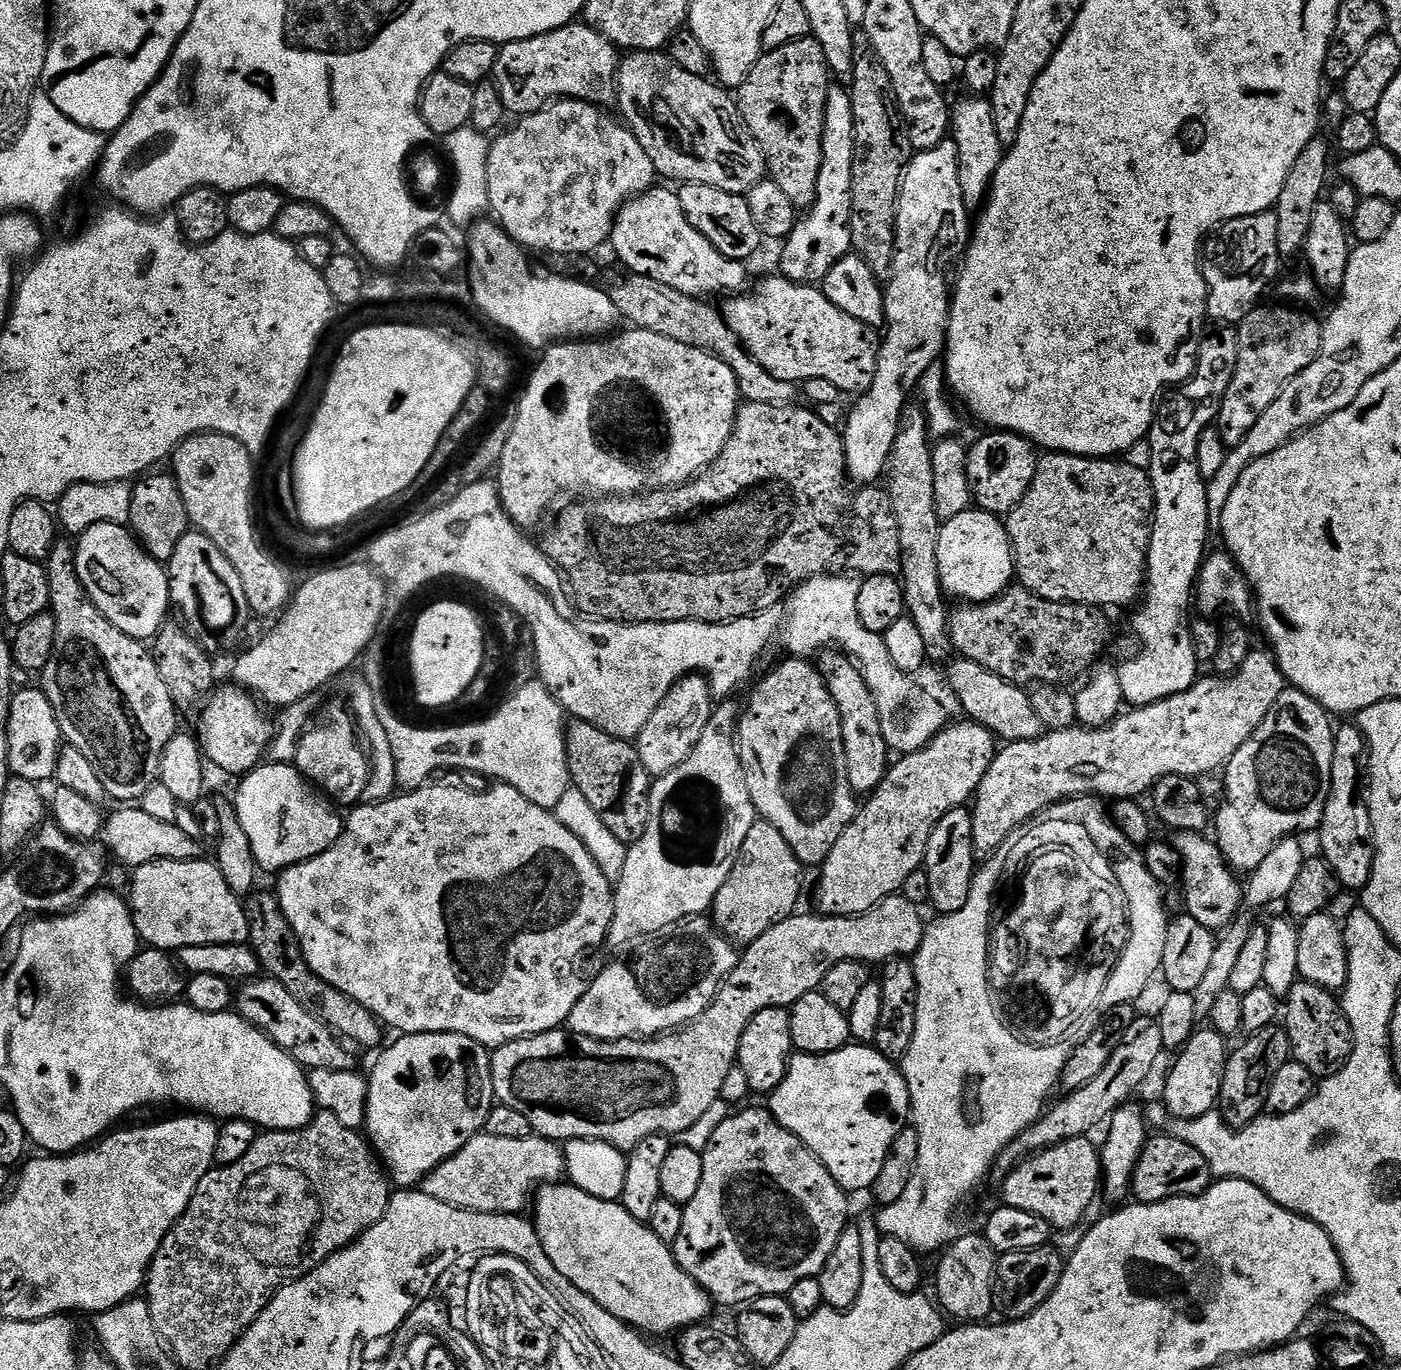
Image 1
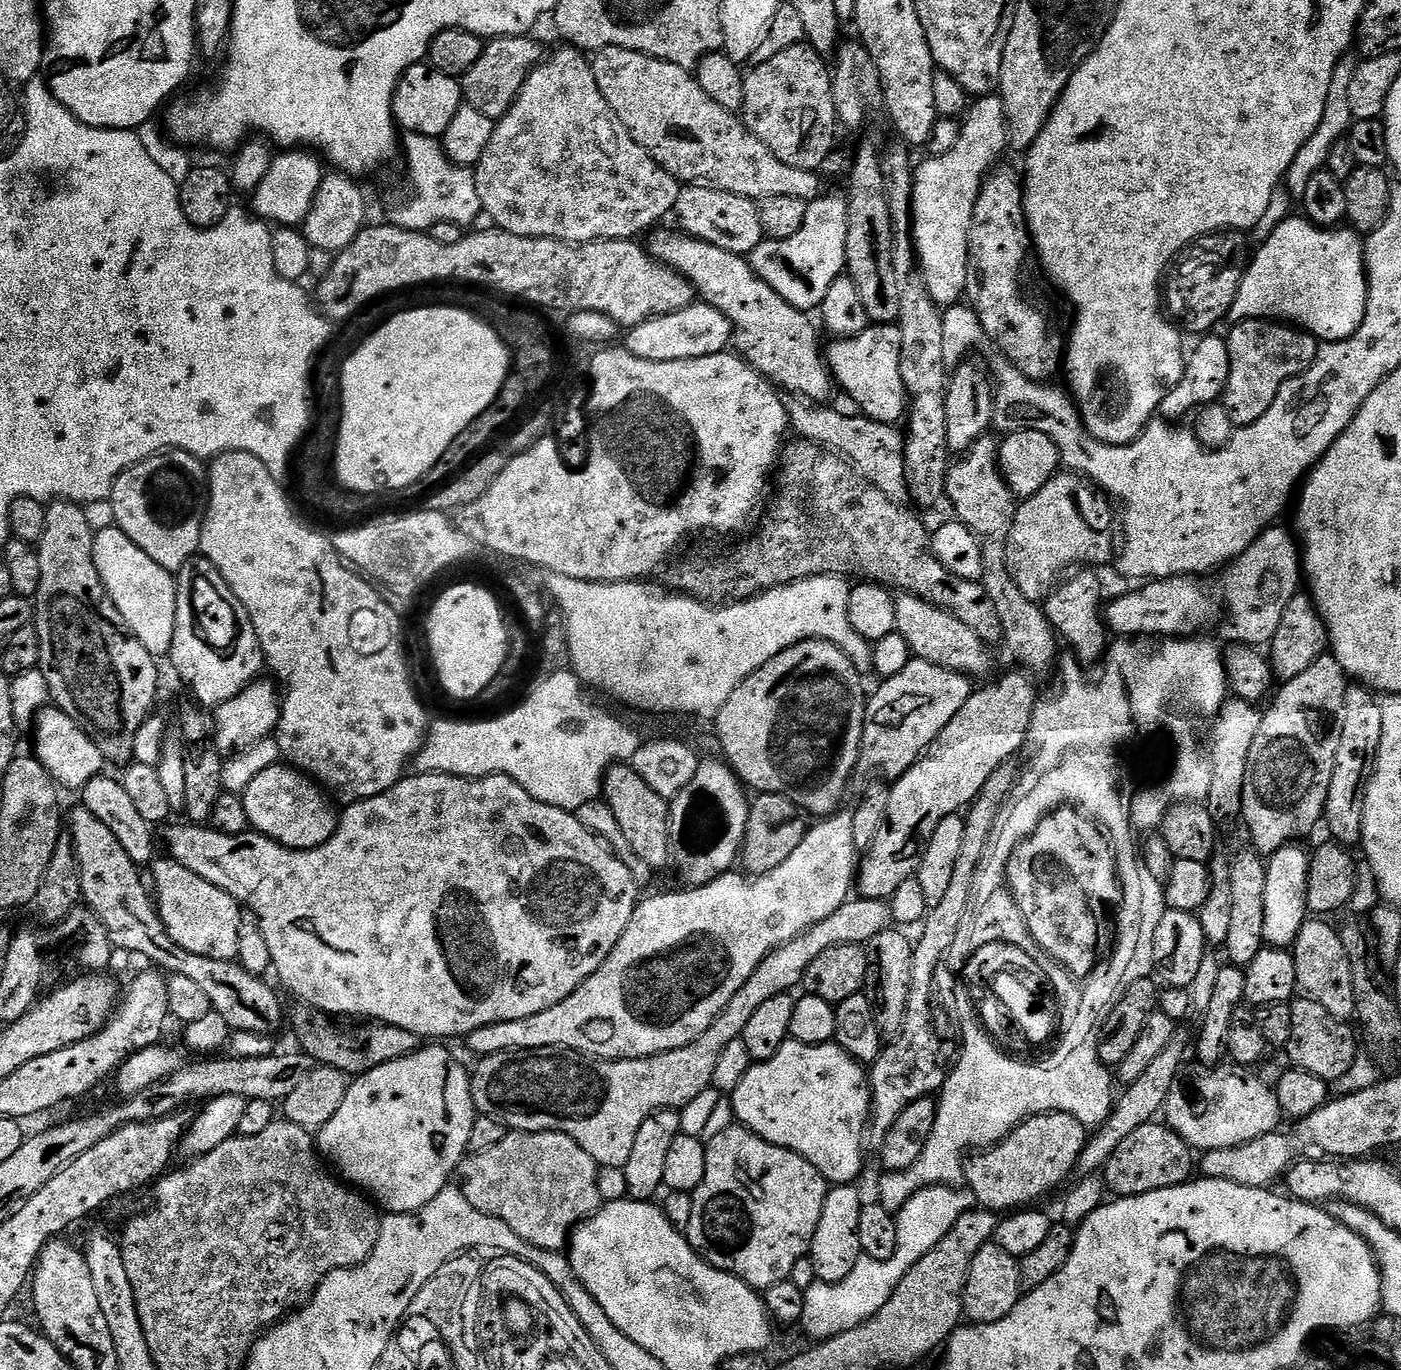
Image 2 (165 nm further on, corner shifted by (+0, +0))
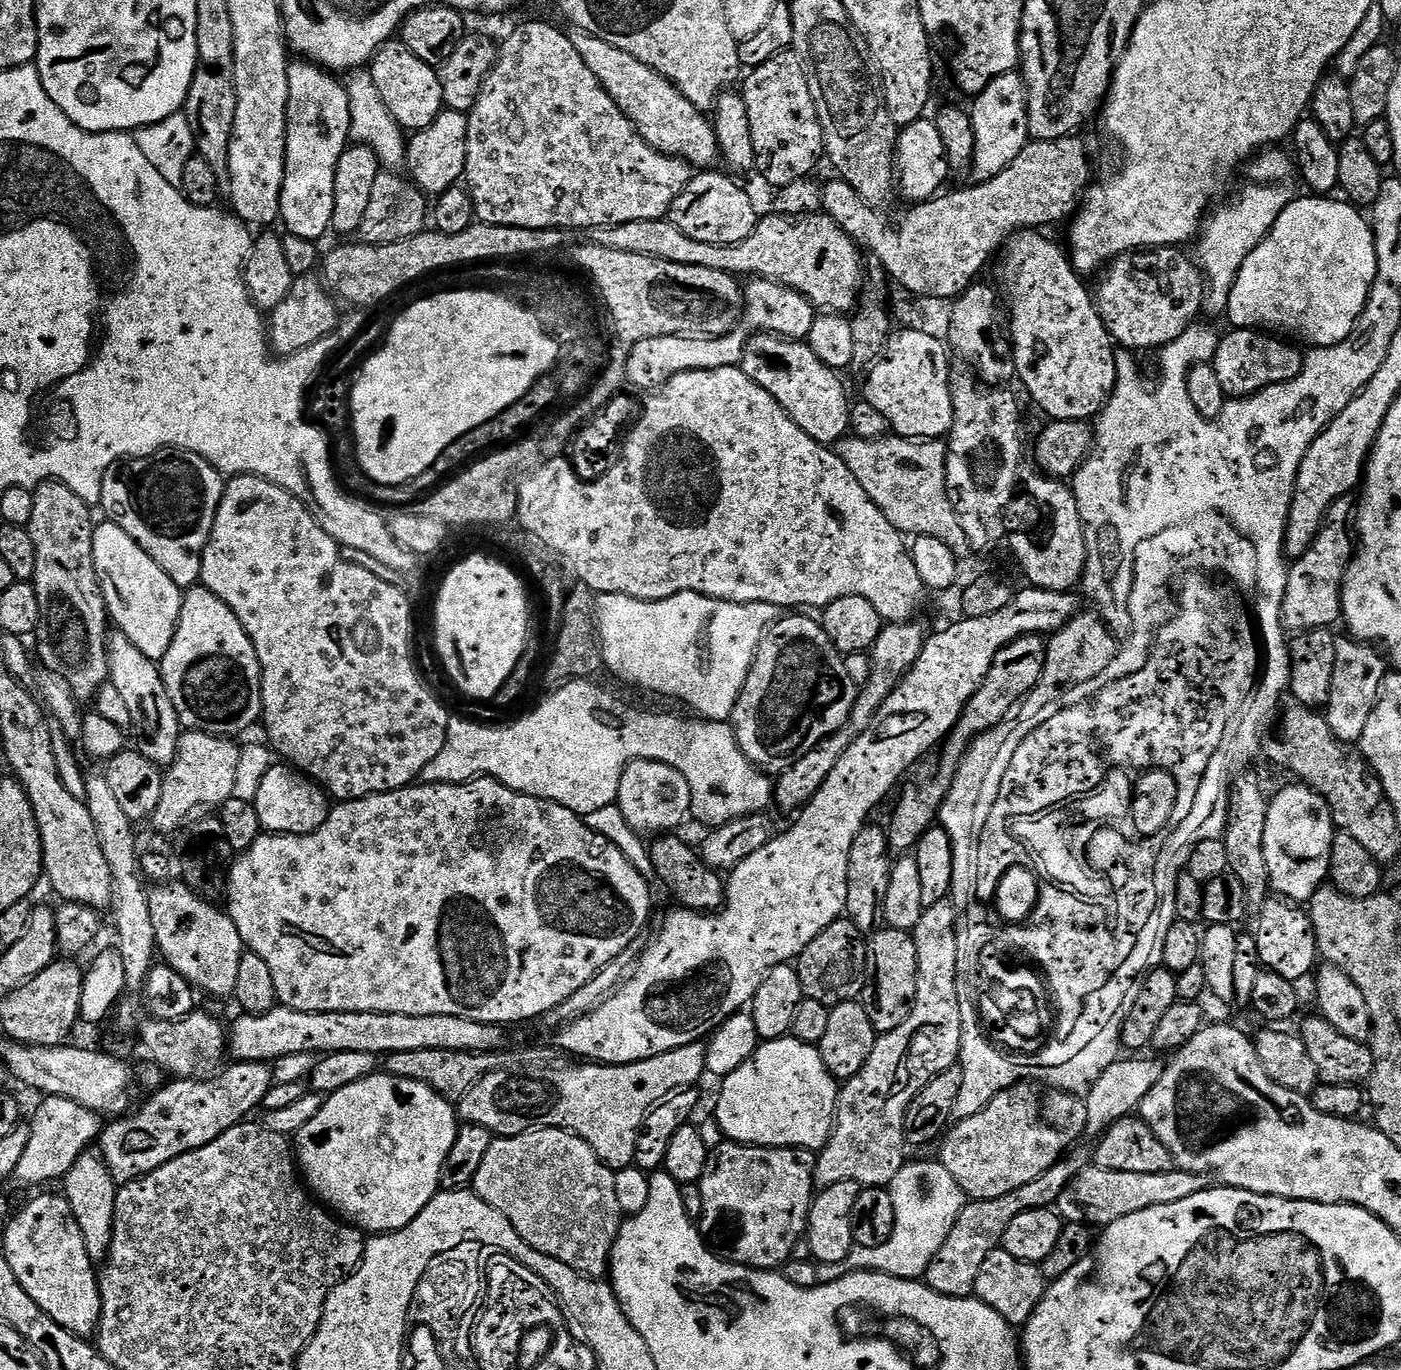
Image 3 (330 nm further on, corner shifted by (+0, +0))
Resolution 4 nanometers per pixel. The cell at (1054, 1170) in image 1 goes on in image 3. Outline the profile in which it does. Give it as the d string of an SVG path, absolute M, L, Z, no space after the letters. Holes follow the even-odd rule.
M1021 1082L1004 1088L985 1108L965 1120L957 1120L949 1127L939 1145L939 1163L954 1174L954 1182L962 1186L965 1197L973 1200L1002 1198L1026 1182L1034 1182L1038 1174L1046 1174L1085 1135L1087 1106L1078 1096L1072 1096L1061 1088L1050 1088L1040 1082Z

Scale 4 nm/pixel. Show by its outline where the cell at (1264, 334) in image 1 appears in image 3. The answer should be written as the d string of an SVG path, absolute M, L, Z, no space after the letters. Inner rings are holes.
M1237 328L1219 337L1210 363L1225 397L1252 396L1275 384L1285 384L1304 369L1305 353L1295 343L1264 330Z

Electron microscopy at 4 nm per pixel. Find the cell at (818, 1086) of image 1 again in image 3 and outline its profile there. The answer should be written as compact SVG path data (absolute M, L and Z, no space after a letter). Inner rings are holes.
M795 1038L765 1040L750 1060L723 1077L716 1124L733 1144L754 1148L805 1148L819 1153L836 1123L838 1082L826 1070L819 1047Z

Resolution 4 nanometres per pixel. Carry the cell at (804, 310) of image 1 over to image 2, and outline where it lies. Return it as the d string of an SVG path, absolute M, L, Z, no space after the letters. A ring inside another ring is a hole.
M872 324L862 330L862 334L836 338L831 342L833 344L826 348L826 363L839 391L850 394L850 398L858 402L861 413L871 420L899 425L910 408L900 370L902 338L899 327L896 324Z

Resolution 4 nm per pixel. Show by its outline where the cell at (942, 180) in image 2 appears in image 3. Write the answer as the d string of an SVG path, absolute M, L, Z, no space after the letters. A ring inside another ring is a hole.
M1014 71L994 78L994 82L990 82L986 90L979 92L971 104L976 141L970 176L973 181L979 182L1002 174L1002 170L1006 170L1006 166L1010 166L1010 162L1014 162L1014 158L1018 158L1018 154L1022 154L1022 150L1030 143L1028 88L1024 84L1023 75Z

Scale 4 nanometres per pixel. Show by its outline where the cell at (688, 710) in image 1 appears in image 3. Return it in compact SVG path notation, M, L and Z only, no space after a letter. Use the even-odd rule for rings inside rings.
M631 760L624 767L622 782L618 786L616 803L619 804L626 822L641 834L672 834L692 810L690 786L674 766L666 766L657 760Z

